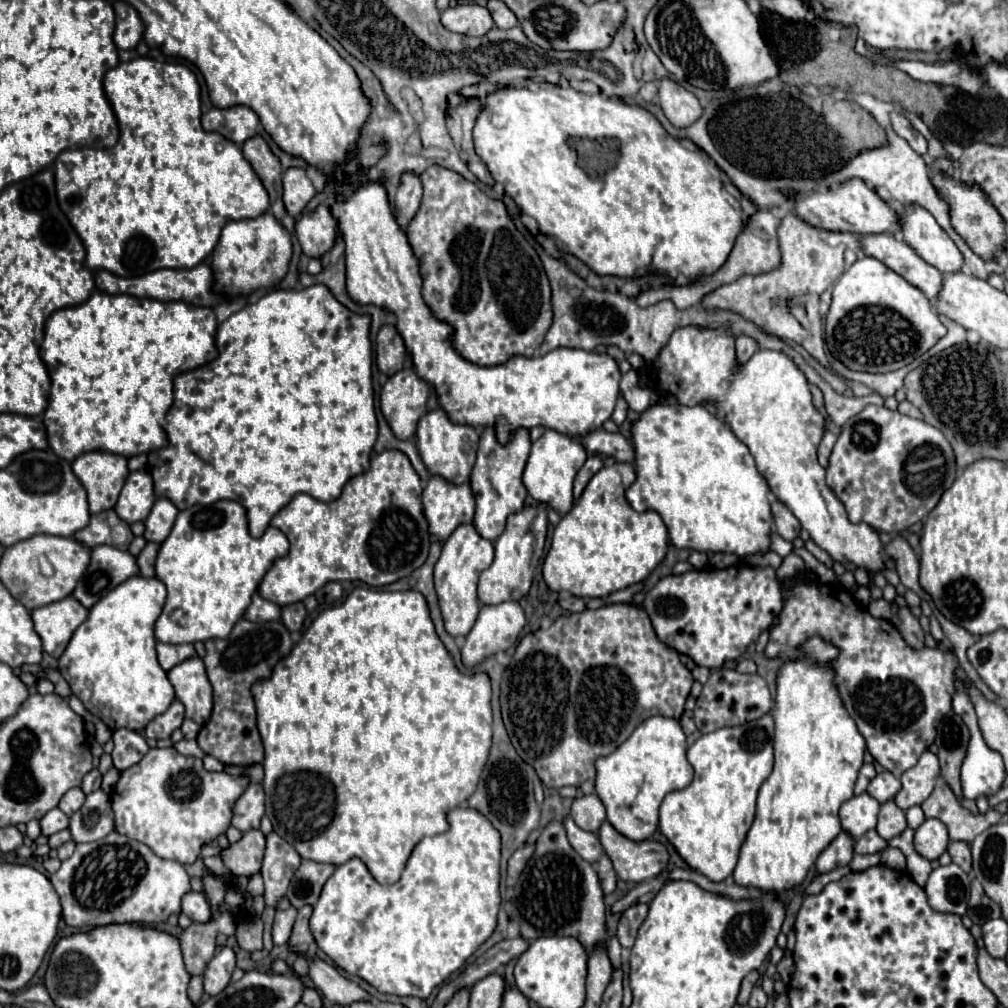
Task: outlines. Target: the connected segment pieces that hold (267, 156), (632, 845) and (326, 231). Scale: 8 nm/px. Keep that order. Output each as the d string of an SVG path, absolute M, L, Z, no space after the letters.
M260 135L248 139L242 145L242 153L250 161L250 165L258 173L258 177L262 179L262 183L270 195L270 213L278 221L282 221L282 217L286 215L286 209L282 205L282 167L280 167L278 157L272 155L272 151L268 149L266 141Z
M608 821L598 831L600 843L610 857L616 875L628 883L642 883L646 879L654 879L662 873L668 863L668 851L664 845L646 839L646 841L630 841L620 835Z
M326 205L306 211L296 221L296 237L306 257L320 259L336 241L336 221Z

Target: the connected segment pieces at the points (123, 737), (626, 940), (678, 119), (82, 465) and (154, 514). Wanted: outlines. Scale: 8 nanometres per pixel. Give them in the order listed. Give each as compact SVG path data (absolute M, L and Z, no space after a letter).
M116 729L112 739L114 739L112 761L118 771L124 771L136 765L148 753L146 739L132 729Z
M638 903L638 905L632 905L628 907L620 921L618 921L618 939L622 943L622 947L630 949L634 945L634 939L636 939L636 933L638 933L638 927L640 923L646 919L646 913L648 913L648 905L646 903Z
M670 79L660 81L658 99L664 115L674 127L690 127L704 113L698 97Z
M88 451L74 459L72 469L88 493L90 513L112 509L128 475L128 461L106 451Z
M158 499L146 519L146 531L144 531L144 539L146 541L154 541L154 543L162 543L174 521L176 521L176 515L178 515L178 509L172 505L172 501L168 499Z

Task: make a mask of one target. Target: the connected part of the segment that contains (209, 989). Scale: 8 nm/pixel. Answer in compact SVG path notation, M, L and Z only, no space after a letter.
M224 947L206 967L204 971L204 993L210 997L216 997L232 977L232 971L236 969L236 955L230 947Z

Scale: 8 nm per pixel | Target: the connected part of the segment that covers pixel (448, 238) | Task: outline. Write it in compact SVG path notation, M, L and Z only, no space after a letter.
M430 165L420 179L424 185L420 213L412 217L406 235L420 259L420 273L424 279L422 297L438 319L452 325L454 349L476 365L500 365L514 355L532 357L552 325L550 281L538 253L516 229L514 221L510 221L506 205L500 199L490 199L456 171Z

